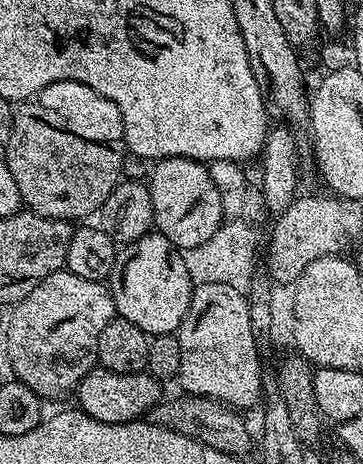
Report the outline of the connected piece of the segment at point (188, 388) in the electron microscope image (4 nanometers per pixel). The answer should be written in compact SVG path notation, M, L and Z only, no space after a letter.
M221 283L195 286L178 336L182 347L178 376L185 394L206 396L237 411L252 409L255 405L257 408L261 404L260 361L244 295Z

